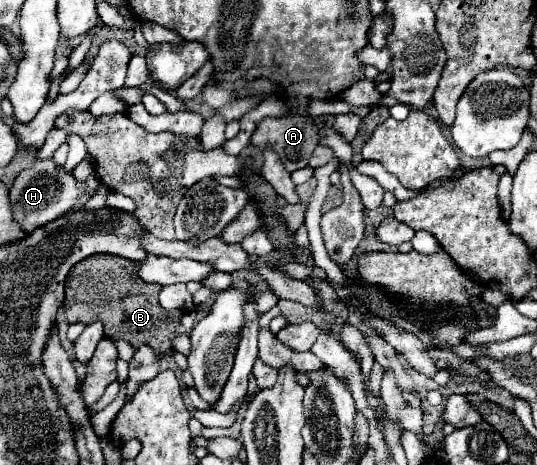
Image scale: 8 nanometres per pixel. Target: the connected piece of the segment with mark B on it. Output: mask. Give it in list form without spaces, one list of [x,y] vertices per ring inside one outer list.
[[[96,254],[84,258],[68,272],[64,312],[68,322],[90,324],[94,320],[100,320],[108,338],[124,338],[134,348],[148,344],[164,356],[170,350],[174,334],[184,332],[180,324],[182,310],[164,310],[158,304],[160,286],[140,280],[138,266],[138,262],[110,254]]]

